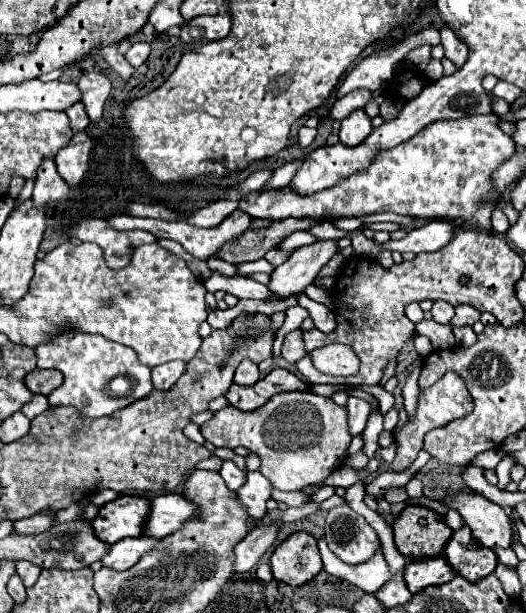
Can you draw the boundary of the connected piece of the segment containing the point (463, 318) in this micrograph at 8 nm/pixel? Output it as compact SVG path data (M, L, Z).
M462 304L462 306L456 306L456 316L450 320L450 326L452 328L454 326L466 326L466 324L472 326L474 322L478 322L478 318L480 318L480 310Z

